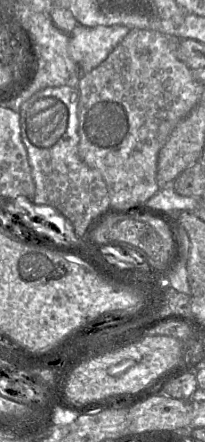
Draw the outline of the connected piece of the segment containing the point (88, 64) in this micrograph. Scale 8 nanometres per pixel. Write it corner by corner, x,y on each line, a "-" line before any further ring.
78,24
69,34
68,53
81,73
87,74
107,58
129,31
130,28
119,24
95,27

